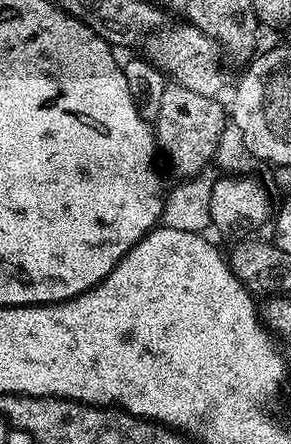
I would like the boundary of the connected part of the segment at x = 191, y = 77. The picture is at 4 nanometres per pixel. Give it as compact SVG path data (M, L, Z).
M182 23L181 26L164 26L155 33L150 34L147 39L143 42L145 47L144 55L156 68L165 74L173 73L171 76L172 81L176 84L183 85L187 90L196 91L206 97L217 98L220 95L225 84L225 74L219 60L221 57L221 50L215 40L211 36L207 36L203 31L197 30L191 24Z

